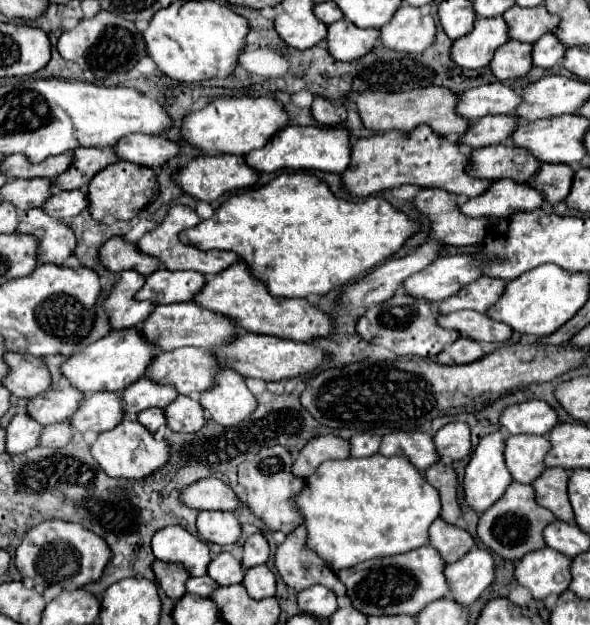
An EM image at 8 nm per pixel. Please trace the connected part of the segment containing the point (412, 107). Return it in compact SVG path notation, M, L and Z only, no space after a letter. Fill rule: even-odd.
M427 86L411 92L361 92L351 94L351 102L355 102L363 124L373 132L385 130L401 130L409 132L419 124L429 124L441 136L463 136L471 122L457 114L459 94L441 86Z

